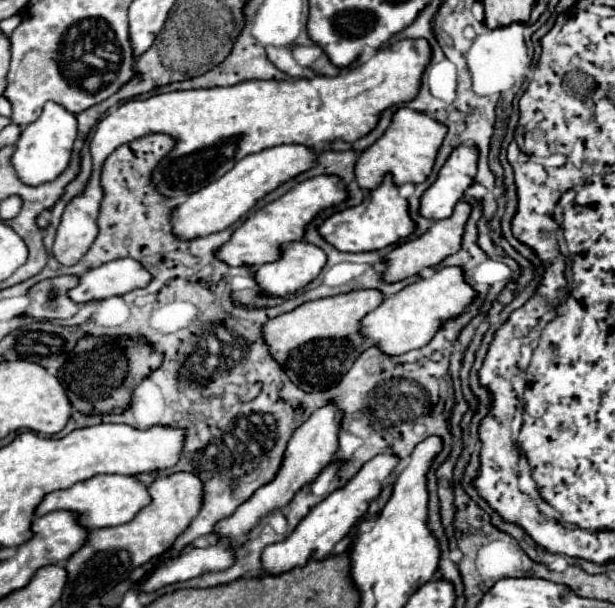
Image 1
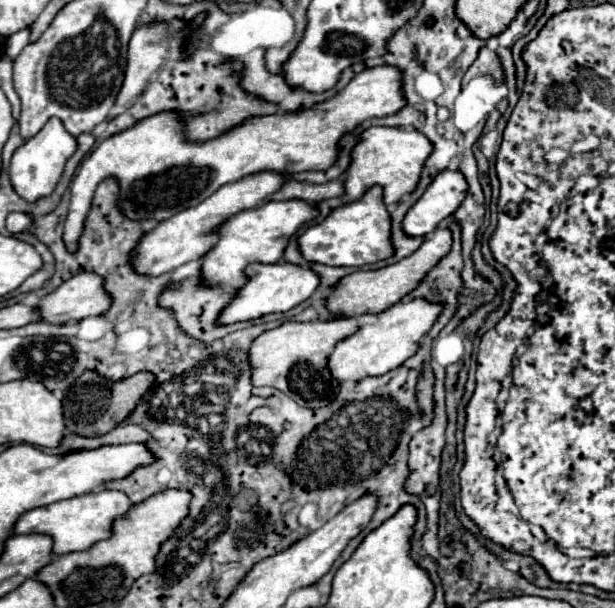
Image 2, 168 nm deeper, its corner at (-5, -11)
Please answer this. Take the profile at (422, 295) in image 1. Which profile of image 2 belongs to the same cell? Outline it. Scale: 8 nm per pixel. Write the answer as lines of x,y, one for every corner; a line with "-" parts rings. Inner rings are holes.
414,298
408,302
404,300
400,304
394,304
394,308
388,308
386,312
380,312
376,324
360,326
354,336
336,344
334,352
330,354
330,370
334,372
334,378
340,382
362,380
366,376
382,376
402,366
408,358
416,354
416,350
420,348
420,340
430,332
444,306
444,302

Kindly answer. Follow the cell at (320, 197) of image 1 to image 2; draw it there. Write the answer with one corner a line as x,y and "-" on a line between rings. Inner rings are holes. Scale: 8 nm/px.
282,200
282,202
266,202
254,210
244,210
238,216
232,216
220,228
218,244
202,258
202,280
220,286
242,288
248,282
246,266
252,262
280,262
286,250
288,240
294,232
306,222
318,216
318,208
306,200

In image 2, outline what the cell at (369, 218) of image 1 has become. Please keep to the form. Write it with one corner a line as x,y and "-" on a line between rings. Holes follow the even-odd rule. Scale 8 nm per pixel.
372,186
362,200
336,208
324,222
310,226
298,238
302,256
308,262
320,262
330,266
364,266
394,256
392,244
392,218
382,202
382,188

